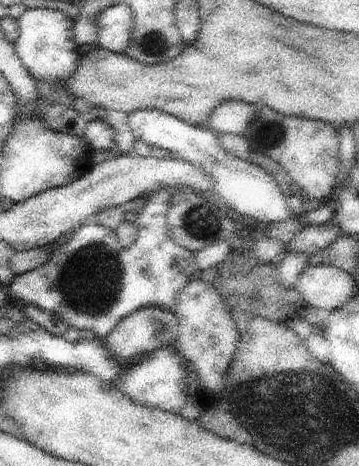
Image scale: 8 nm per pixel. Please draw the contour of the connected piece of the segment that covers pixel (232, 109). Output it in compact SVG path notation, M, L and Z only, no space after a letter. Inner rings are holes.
M230 99L214 109L207 127L218 135L232 133L245 136L256 115L258 115L257 109L254 109L252 105Z

